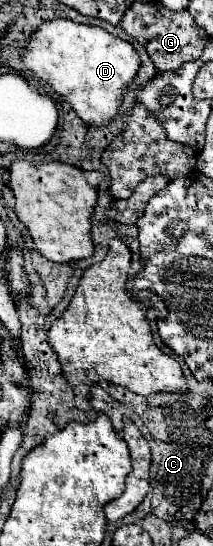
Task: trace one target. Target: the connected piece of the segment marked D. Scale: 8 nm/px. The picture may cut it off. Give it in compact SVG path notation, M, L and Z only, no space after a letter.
M68 19L48 21L48 23L40 25L38 31L30 37L28 49L22 55L22 61L38 79L48 83L58 95L62 95L88 127L104 127L120 115L124 91L132 83L132 79L136 77L136 73L142 65L138 51L128 41L122 41L100 27L80 25L80 23L74 23Z

